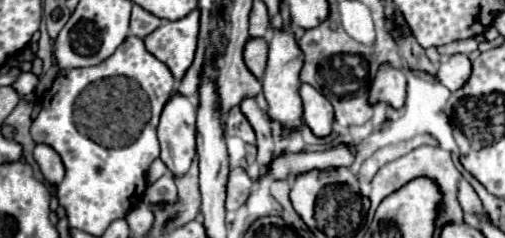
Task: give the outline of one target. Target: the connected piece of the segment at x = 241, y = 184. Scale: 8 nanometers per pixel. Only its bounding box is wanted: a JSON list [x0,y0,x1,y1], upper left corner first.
[227,168,251,210]

